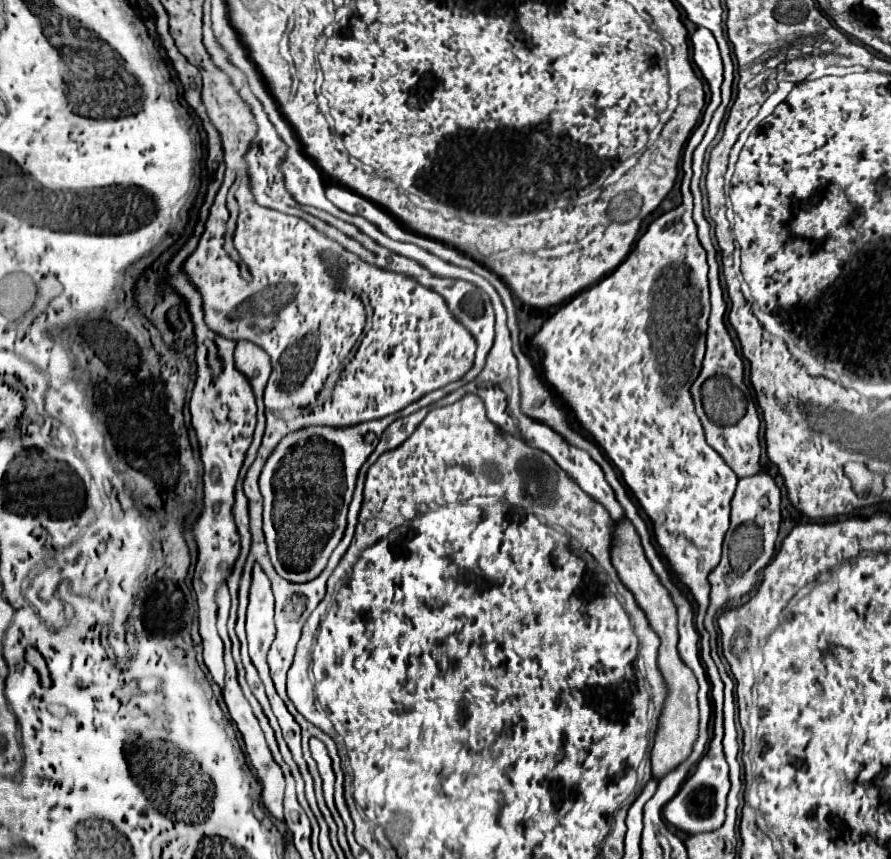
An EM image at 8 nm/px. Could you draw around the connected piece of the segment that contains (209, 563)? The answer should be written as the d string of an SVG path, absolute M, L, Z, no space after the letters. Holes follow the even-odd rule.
M191 312L195 324L195 340L197 340L197 382L193 388L193 396L189 402L191 422L199 438L201 458L203 458L204 499L203 512L193 528L197 546L199 546L199 562L195 566L193 588L199 604L199 634L203 638L203 656L223 656L223 644L217 634L217 602L215 596L219 588L227 582L241 550L239 532L233 519L233 504L235 504L235 484L239 478L239 470L245 460L245 452L251 446L253 430L257 422L257 406L249 380L235 368L233 350L235 340L223 338L217 332L209 330L203 318L203 312ZM213 338L219 348L219 356L223 356L225 366L219 378L211 376L211 368L207 364L207 348L205 340Z

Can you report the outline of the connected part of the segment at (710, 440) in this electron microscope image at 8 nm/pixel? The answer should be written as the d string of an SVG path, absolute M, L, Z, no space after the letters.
M751 404L747 406L747 414L735 424L735 428L729 426L717 426L715 422L711 422L707 418L707 414L699 414L703 426L705 426L705 436L707 436L707 444L733 468L733 472L737 474L737 478L745 478L745 476L755 476L761 472L761 444L759 444L759 412L757 406Z

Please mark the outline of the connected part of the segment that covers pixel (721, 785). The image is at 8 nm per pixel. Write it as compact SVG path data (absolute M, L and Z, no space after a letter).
M723 754L703 756L703 760L699 760L695 772L685 780L683 788L667 802L663 814L669 824L673 824L675 828L679 828L687 834L717 830L725 820L727 792L729 792L729 768L727 768L725 756Z

